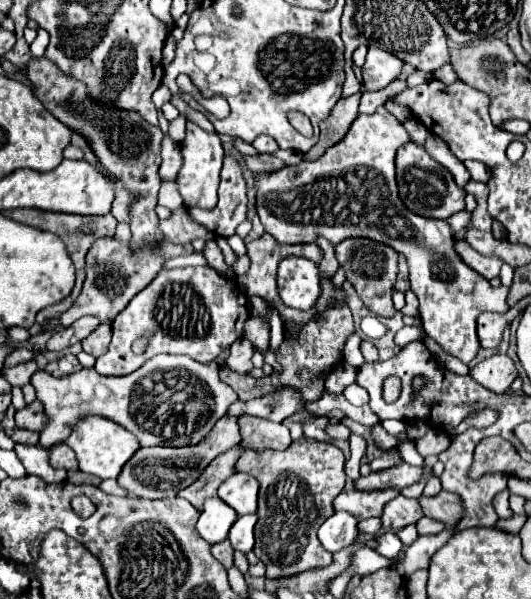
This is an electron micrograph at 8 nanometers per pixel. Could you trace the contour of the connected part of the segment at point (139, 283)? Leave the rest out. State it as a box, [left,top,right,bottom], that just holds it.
[59,236,193,328]

